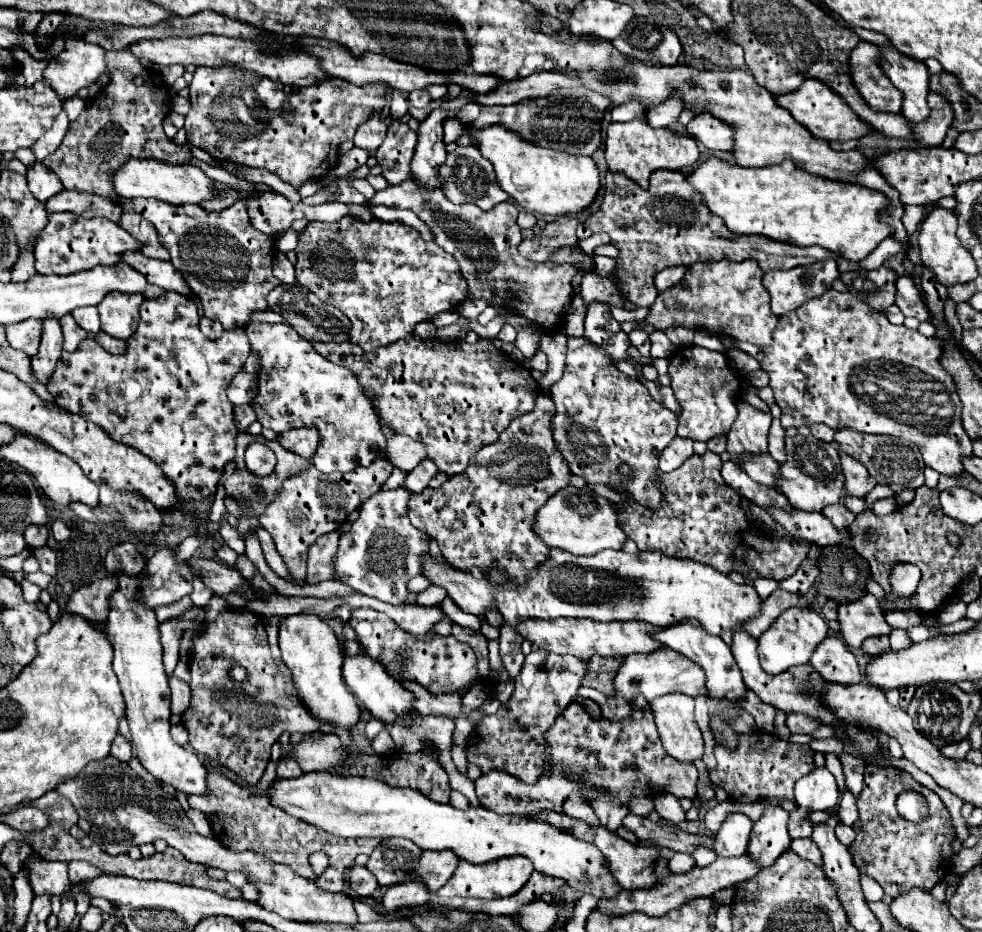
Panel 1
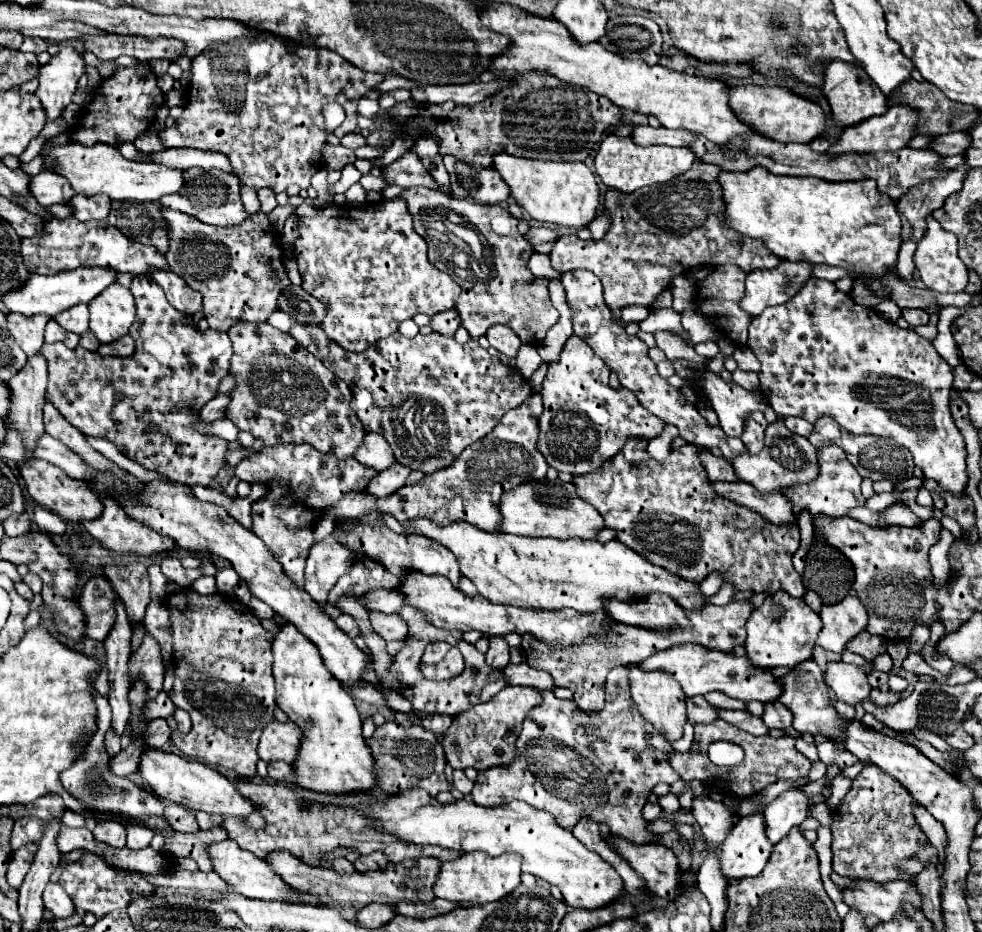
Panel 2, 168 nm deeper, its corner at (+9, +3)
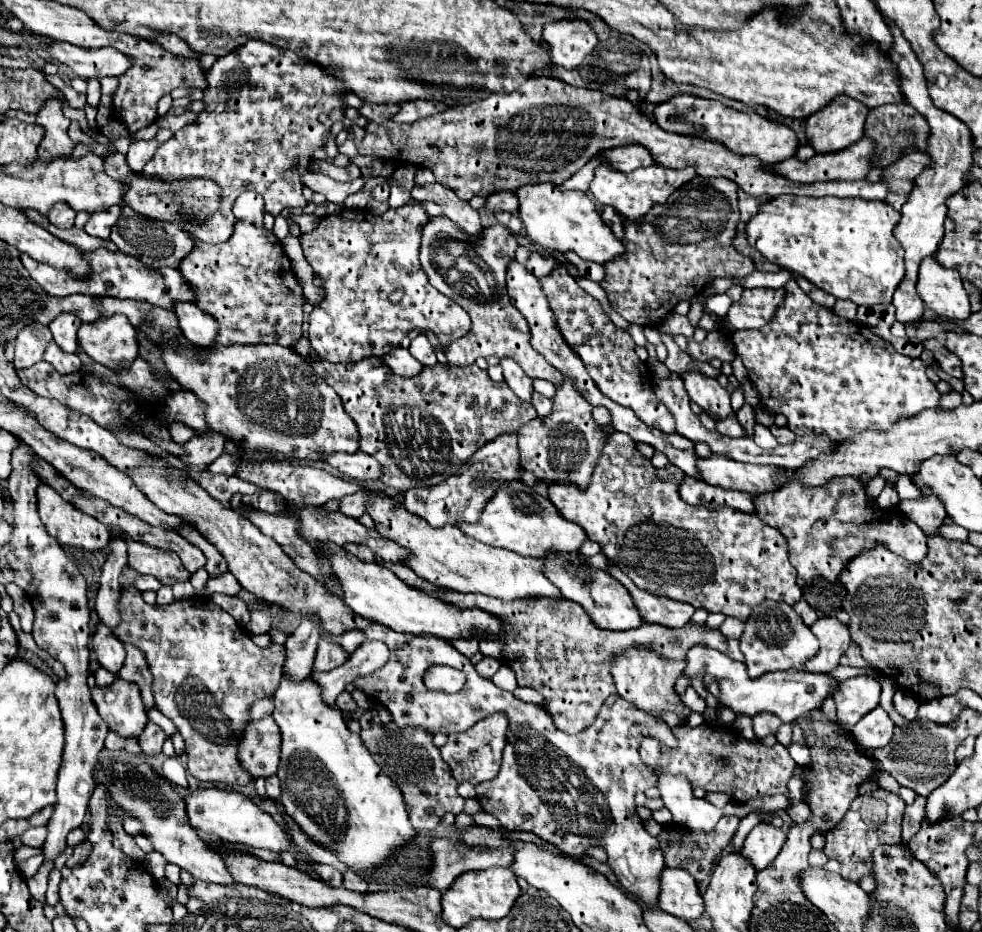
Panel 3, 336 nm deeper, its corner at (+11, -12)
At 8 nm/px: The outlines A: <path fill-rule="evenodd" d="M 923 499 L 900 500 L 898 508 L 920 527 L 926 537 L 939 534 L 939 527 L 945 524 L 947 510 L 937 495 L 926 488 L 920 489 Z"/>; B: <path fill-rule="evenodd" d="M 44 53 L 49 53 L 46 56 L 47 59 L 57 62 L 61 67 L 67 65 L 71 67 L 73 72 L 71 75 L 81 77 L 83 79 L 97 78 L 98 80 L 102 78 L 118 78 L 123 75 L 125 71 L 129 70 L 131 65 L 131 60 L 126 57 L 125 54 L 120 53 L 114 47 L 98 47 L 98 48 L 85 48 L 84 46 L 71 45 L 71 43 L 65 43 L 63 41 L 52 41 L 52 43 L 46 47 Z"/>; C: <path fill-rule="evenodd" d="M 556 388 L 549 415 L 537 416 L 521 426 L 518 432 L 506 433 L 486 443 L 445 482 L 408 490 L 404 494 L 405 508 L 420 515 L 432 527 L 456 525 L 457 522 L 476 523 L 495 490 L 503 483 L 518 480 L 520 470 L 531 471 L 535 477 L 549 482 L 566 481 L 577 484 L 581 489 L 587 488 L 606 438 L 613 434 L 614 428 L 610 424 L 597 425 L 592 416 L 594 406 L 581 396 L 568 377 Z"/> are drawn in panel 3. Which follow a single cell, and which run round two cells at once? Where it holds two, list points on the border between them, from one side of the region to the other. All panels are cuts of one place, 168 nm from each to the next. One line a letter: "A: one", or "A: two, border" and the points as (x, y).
A: one
B: one
C: two, border (518, 432), (517, 458), (520, 469)

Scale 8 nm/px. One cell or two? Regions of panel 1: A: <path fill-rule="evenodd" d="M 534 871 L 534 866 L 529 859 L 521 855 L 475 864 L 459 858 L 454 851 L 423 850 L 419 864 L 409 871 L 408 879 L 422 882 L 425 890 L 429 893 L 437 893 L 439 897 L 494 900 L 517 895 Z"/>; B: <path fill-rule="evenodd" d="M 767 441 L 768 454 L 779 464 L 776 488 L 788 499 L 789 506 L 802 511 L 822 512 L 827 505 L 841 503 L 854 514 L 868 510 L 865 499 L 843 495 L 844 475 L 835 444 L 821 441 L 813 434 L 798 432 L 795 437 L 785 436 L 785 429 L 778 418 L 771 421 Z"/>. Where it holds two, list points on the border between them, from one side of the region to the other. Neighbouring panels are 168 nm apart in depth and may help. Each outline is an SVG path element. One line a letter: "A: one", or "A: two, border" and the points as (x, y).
A: two, border (459, 858), (450, 878), (437, 892)
B: two, border (785, 436), (784, 460), (778, 463)

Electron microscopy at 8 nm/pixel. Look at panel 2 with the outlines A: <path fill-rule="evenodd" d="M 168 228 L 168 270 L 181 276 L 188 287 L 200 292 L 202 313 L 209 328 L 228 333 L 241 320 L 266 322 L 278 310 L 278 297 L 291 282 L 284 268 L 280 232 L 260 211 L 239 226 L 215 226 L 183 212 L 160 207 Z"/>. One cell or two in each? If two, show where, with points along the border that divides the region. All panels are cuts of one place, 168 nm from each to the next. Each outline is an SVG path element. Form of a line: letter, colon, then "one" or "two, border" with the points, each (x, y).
A: one

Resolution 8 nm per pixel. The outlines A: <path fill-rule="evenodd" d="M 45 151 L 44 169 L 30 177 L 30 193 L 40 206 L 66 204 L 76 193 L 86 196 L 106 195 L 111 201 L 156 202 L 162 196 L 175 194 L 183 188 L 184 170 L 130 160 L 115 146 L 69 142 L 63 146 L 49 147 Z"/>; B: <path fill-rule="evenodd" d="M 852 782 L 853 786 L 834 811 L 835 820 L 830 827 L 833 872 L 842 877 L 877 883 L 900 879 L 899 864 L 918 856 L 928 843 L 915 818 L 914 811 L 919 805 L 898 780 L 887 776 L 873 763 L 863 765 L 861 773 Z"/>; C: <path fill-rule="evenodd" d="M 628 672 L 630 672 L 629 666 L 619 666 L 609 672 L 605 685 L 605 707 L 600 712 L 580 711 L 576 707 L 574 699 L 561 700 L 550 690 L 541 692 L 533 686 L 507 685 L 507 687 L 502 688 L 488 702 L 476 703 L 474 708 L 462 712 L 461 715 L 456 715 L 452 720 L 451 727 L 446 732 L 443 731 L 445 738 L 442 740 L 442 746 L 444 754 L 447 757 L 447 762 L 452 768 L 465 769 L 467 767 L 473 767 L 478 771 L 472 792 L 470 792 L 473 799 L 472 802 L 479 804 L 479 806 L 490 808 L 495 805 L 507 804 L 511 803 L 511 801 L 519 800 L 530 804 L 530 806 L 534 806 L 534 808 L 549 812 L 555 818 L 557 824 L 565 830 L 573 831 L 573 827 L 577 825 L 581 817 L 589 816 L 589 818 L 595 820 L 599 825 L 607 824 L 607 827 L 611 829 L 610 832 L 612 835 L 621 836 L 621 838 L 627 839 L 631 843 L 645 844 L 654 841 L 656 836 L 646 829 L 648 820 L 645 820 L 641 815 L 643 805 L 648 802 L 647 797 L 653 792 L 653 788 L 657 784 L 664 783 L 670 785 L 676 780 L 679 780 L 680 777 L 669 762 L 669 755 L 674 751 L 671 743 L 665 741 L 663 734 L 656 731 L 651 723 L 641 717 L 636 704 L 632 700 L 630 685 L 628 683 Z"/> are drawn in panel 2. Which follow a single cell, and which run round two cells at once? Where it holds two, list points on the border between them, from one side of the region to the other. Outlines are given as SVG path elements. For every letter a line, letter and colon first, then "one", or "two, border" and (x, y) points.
A: two, border (44, 169), (60, 174), (76, 192)
B: one
C: two, border (541, 692), (539, 702), (522, 722), (515, 741), (514, 758), (505, 765), (478, 771)

